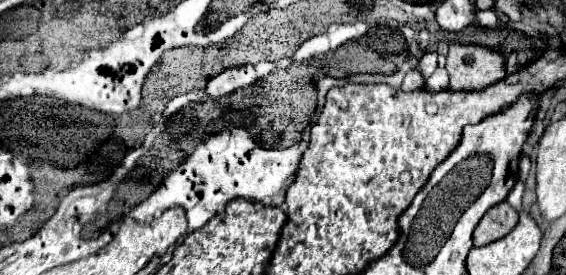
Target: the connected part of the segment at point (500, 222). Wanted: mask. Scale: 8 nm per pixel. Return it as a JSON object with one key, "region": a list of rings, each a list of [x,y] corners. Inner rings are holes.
{"region":[[[508,201],[490,207],[474,231],[474,245],[482,247],[502,239],[516,227],[516,223],[518,223],[518,213]]]}

